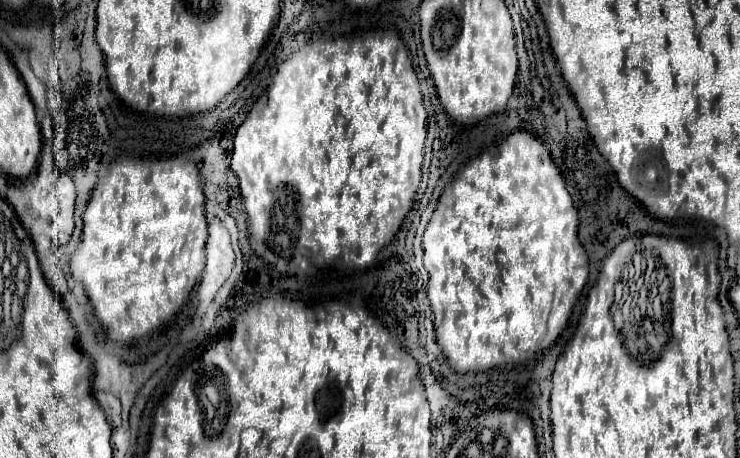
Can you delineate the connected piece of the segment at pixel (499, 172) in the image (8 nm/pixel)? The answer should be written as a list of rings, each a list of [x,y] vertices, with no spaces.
[[[513,131],[507,135],[503,141],[497,142],[483,151],[481,155],[469,159],[467,163],[457,172],[452,182],[450,182],[441,197],[439,203],[433,211],[433,217],[425,229],[425,233],[416,233],[413,250],[415,253],[415,265],[421,271],[429,273],[429,303],[435,315],[435,331],[437,331],[437,343],[443,349],[449,365],[457,373],[471,373],[471,371],[485,371],[497,365],[505,363],[525,363],[535,359],[543,349],[547,349],[567,327],[569,315],[577,303],[577,297],[581,289],[587,283],[587,253],[577,241],[577,225],[579,225],[579,213],[573,207],[573,199],[569,191],[565,189],[565,179],[555,167],[547,147],[543,141],[533,137],[529,131]]]

